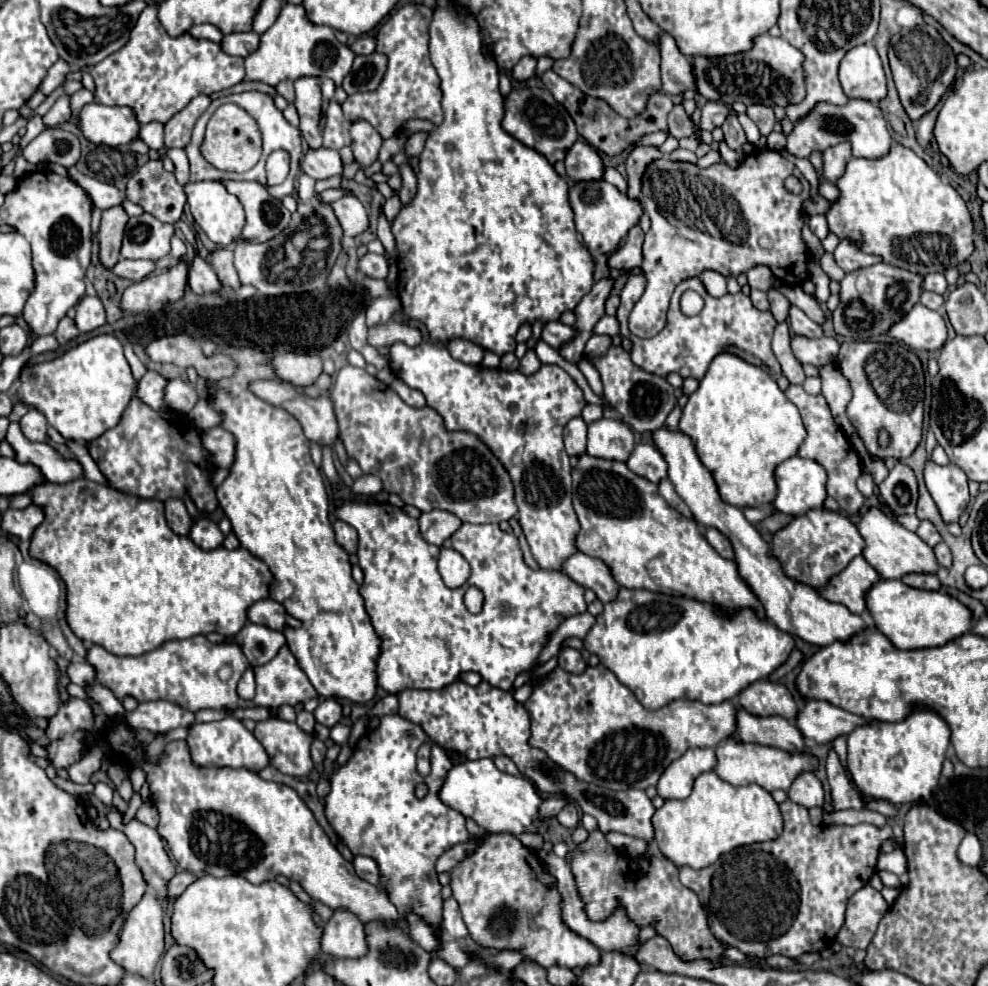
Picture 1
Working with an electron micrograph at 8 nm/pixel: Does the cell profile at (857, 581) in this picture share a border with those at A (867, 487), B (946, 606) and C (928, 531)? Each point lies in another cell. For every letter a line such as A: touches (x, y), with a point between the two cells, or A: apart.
A: apart
B: touches (867, 593)
C: apart

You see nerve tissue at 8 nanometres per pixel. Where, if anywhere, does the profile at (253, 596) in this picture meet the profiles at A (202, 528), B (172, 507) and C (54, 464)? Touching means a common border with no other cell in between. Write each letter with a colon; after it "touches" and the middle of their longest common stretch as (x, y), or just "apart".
A: touches (201, 546)
B: touches (167, 522)
C: touches (63, 483)

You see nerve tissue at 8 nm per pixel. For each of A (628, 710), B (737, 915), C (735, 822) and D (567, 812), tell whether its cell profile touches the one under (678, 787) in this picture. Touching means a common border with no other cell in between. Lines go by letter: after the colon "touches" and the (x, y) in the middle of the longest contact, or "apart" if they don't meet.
A: touches (679, 757)
B: apart
C: touches (692, 787)
D: apart

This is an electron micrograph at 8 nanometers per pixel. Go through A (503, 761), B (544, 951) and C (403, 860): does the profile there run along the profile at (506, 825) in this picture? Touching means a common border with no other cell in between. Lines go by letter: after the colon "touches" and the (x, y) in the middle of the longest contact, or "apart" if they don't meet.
A: touches (504, 771)
B: touches (501, 832)
C: touches (444, 801)

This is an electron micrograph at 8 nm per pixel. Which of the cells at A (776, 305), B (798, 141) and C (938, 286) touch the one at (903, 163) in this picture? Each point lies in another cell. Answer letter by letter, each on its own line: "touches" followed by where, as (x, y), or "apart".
A: apart
B: touches (876, 157)
C: touches (933, 272)

